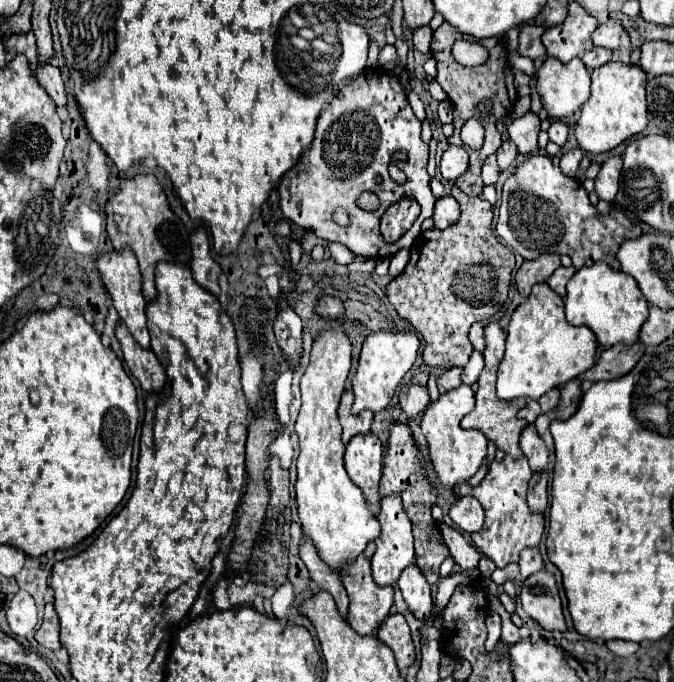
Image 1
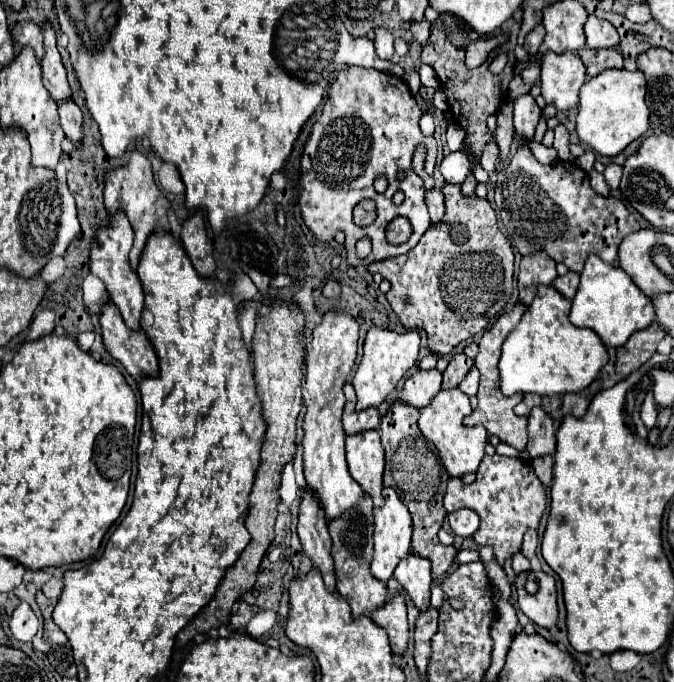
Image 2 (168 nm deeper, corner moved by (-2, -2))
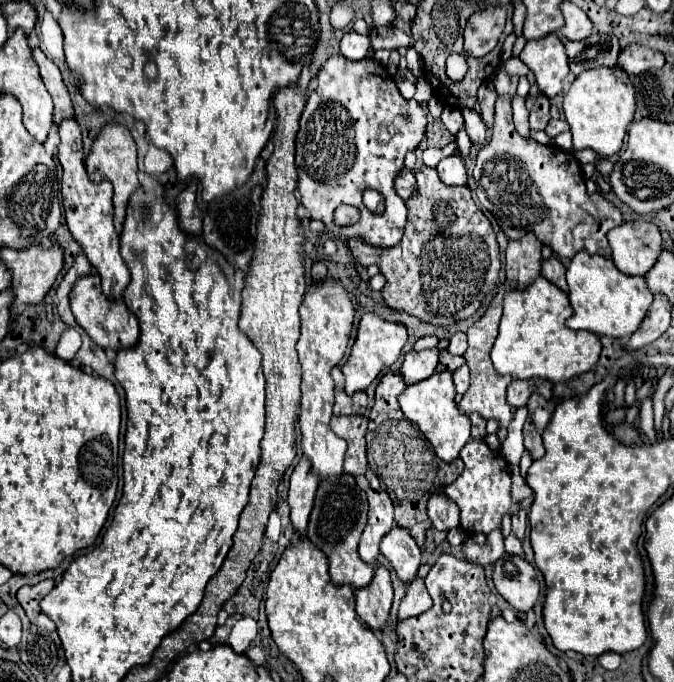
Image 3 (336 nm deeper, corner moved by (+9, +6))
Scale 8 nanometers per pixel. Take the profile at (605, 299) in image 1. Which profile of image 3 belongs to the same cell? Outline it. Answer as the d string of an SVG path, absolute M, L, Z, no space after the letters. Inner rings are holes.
M584 250L572 258L566 270L566 280L568 298L574 308L574 314L568 318L568 328L572 330L588 330L610 338L628 338L638 330L652 304L652 292L644 284L644 276L626 276L610 258L590 256Z

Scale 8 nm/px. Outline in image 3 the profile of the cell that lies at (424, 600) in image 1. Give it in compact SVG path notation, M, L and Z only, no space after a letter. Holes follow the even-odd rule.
M394 526L382 538L380 552L390 560L390 564L394 566L394 570L402 582L408 584L410 580L416 578L418 566L422 564L422 560L420 560L422 552L406 528Z

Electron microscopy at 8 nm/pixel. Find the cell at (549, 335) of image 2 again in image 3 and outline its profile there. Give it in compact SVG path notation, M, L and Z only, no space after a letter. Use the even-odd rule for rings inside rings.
M544 276L536 278L524 292L510 290L504 296L500 332L492 348L494 368L514 378L546 378L550 382L566 382L592 370L600 358L600 340L592 332L570 330L566 326L570 316L572 306L568 294Z

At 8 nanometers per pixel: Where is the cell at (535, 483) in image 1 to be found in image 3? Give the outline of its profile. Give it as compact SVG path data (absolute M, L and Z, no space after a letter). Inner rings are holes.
M526 418L526 424L524 424L522 434L524 434L524 446L530 450L532 458L534 458L534 460L540 458L540 456L544 454L542 436L540 436L540 432L536 430L536 426L532 426L532 420L530 420L530 418Z

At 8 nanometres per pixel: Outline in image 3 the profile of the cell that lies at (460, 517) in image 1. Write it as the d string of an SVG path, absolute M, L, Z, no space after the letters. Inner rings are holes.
M434 492L426 508L428 508L428 518L432 520L436 530L450 530L456 528L460 522L458 506L452 500L448 500L442 492Z

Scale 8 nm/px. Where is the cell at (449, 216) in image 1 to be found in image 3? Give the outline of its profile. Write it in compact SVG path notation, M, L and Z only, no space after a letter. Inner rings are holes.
M402 168L400 174L396 174L396 182L394 182L394 190L400 198L408 200L412 196L412 192L416 190L416 178L414 172L408 168Z

